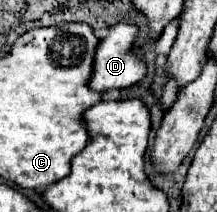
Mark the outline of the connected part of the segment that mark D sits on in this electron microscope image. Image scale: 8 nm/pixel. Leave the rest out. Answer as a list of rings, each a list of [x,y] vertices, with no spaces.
[[[131,24],[109,26],[107,36],[101,38],[101,42],[97,46],[97,54],[93,58],[93,78],[89,80],[93,90],[105,92],[111,88],[129,88],[129,86],[137,84],[139,80],[143,80],[145,62],[133,54],[135,36],[137,36],[137,26],[131,26]]]

